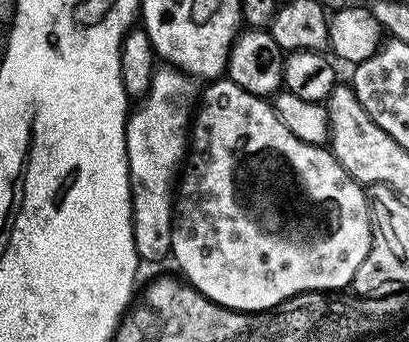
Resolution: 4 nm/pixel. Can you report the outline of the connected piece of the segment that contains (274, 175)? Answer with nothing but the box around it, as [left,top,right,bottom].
[170,79,372,313]

